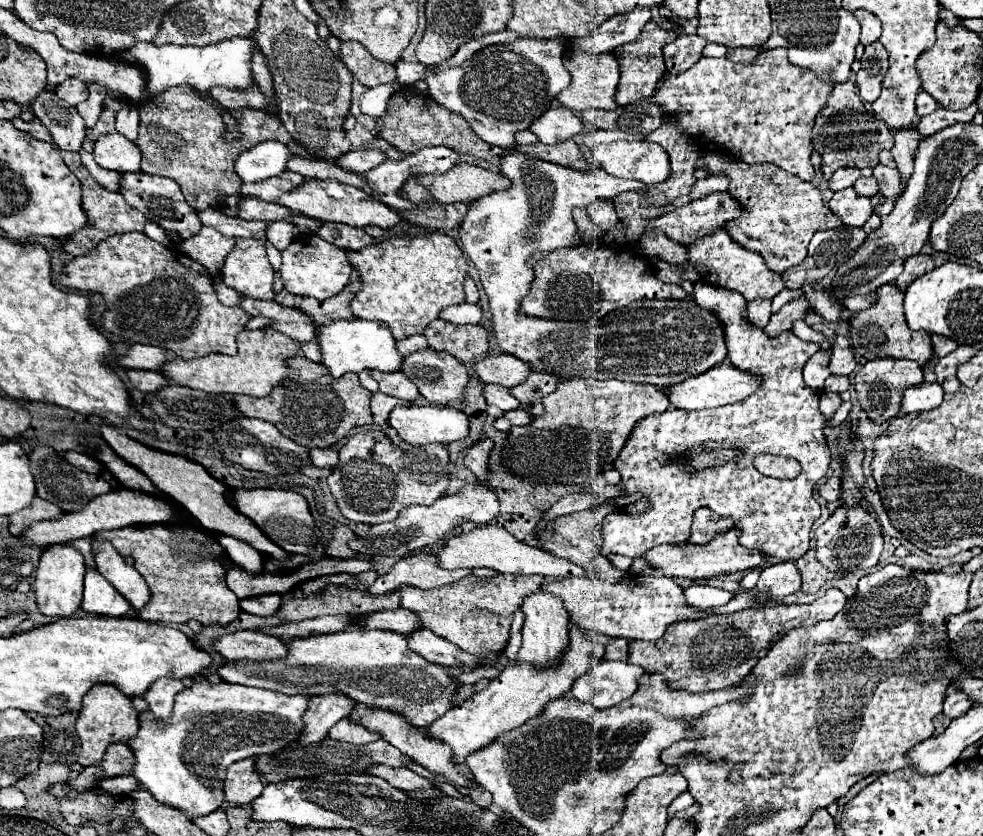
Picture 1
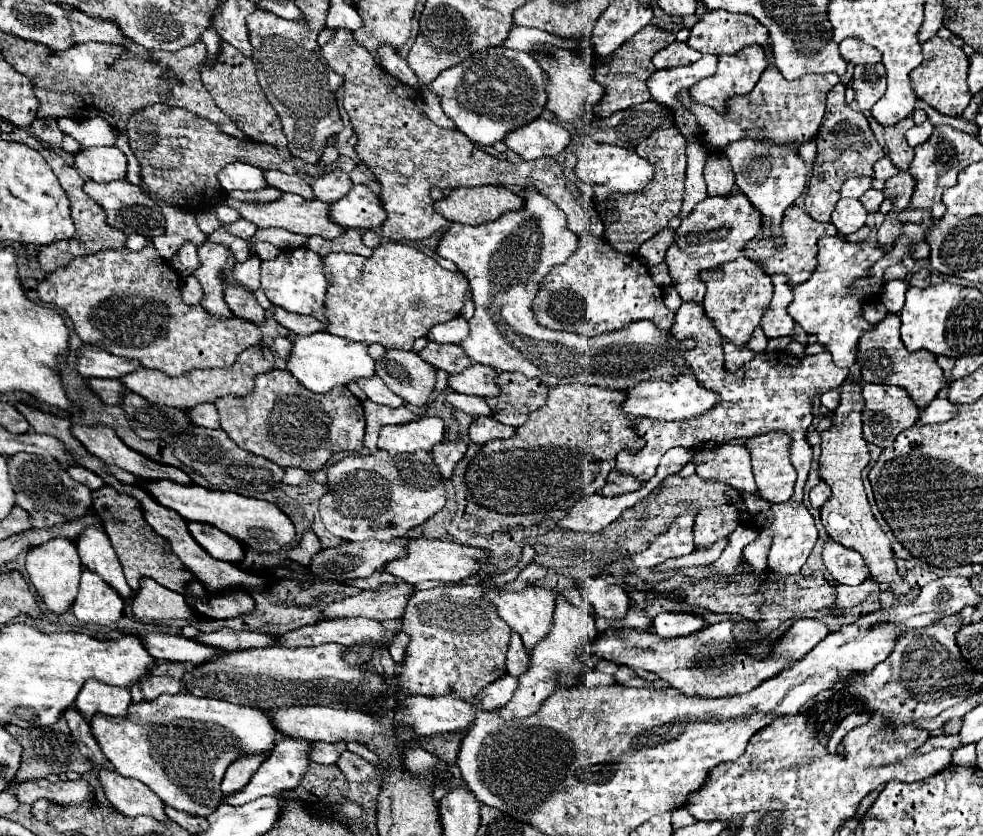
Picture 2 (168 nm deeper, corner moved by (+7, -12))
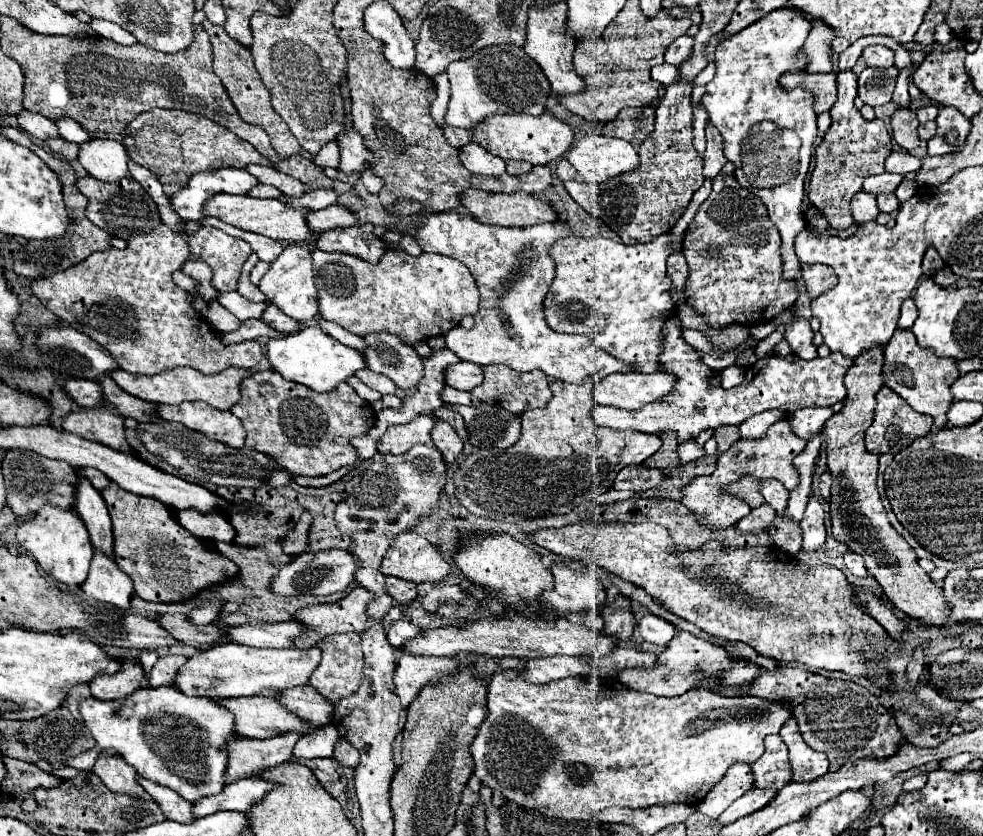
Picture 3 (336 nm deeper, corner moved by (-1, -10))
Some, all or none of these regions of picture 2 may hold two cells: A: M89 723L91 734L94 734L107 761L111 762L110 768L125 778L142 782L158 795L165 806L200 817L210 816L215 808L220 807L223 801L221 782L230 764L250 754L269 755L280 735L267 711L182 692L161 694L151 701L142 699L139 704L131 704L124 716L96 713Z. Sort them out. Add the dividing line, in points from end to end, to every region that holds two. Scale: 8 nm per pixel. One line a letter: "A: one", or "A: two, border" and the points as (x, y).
A: one

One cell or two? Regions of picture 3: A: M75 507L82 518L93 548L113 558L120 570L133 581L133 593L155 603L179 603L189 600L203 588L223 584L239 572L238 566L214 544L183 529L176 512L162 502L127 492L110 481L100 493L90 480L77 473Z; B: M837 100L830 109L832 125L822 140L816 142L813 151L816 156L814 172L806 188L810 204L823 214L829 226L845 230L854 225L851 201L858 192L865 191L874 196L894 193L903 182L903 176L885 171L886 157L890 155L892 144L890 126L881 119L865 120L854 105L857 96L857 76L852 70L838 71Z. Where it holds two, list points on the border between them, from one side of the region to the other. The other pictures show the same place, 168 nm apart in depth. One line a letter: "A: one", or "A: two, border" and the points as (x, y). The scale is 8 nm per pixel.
A: two, border (101, 493), (100, 495), (106, 504), (111, 522), (113, 557)
B: two, border (885, 171), (868, 176), (862, 182), (863, 190)

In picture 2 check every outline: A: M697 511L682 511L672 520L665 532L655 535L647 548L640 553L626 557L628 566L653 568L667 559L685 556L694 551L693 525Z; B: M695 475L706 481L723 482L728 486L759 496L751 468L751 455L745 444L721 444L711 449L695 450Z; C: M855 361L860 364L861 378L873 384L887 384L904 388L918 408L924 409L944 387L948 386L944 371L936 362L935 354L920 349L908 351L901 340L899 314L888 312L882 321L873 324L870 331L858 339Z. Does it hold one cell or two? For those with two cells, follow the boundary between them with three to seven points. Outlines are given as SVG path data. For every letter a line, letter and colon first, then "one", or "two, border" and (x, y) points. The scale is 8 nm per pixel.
A: one
B: one
C: one

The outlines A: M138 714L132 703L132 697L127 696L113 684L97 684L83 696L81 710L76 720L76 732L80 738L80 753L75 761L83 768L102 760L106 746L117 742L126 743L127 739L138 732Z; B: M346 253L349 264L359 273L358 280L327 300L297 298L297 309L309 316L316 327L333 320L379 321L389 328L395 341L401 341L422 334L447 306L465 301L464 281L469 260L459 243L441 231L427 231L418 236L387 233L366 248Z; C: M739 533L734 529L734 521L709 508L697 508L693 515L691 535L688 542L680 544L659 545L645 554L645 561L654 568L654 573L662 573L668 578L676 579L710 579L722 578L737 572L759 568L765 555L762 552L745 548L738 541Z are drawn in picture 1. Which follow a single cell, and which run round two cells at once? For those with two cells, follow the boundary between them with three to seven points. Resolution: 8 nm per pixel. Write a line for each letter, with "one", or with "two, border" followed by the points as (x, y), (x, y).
A: one
B: two, border (360, 278), (360, 286), (349, 304), (350, 312), (354, 318)
C: two, border (733, 529), (731, 528), (715, 535), (707, 543), (697, 544), (691, 541), (688, 542)

